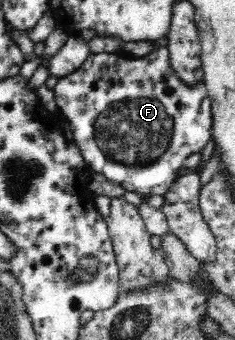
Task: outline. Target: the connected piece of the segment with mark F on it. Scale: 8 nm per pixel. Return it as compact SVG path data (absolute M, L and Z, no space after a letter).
M165 46L141 58L121 52L92 54L76 72L60 78L53 90L57 111L69 123L73 140L91 171L132 192L164 196L175 182L185 158L200 153L212 138L214 117L207 86L203 82L186 86L176 77Z

